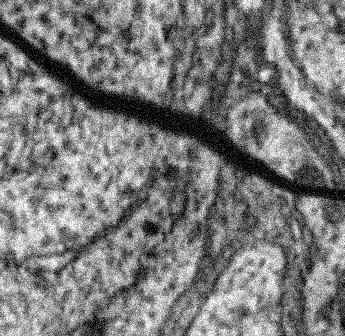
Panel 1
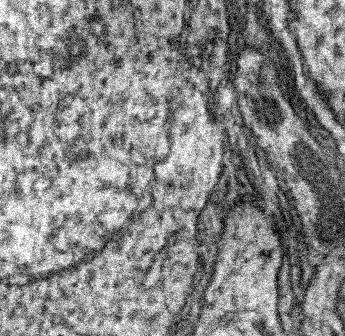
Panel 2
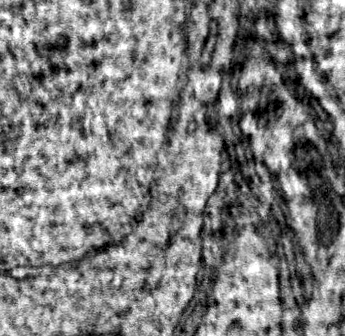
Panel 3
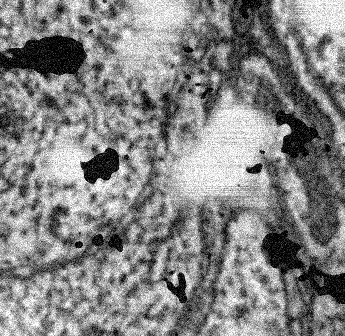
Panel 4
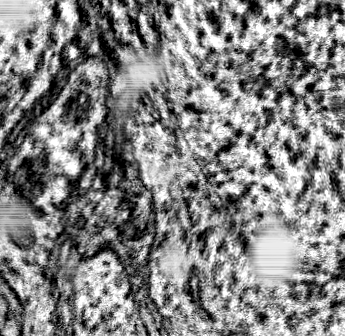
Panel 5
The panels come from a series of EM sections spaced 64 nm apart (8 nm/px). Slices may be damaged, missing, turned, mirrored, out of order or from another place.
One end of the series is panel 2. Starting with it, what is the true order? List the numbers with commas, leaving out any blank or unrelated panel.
2, 4, 3, 5, 1

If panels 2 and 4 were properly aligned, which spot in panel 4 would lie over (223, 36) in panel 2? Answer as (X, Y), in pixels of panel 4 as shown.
(226, 36)

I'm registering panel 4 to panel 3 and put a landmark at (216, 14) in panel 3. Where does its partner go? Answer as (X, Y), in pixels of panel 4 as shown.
(216, 24)

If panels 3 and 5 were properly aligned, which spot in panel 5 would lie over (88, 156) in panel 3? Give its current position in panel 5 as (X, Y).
(264, 146)

